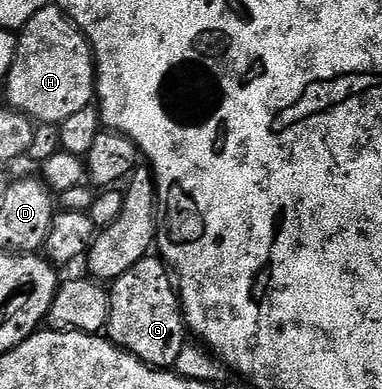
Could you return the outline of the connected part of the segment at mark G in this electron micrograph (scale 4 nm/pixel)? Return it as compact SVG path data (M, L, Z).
M156 255L142 258L126 271L126 275L111 282L110 300L106 326L108 340L152 369L171 370L175 367L190 333L184 324L184 307L169 266Z

